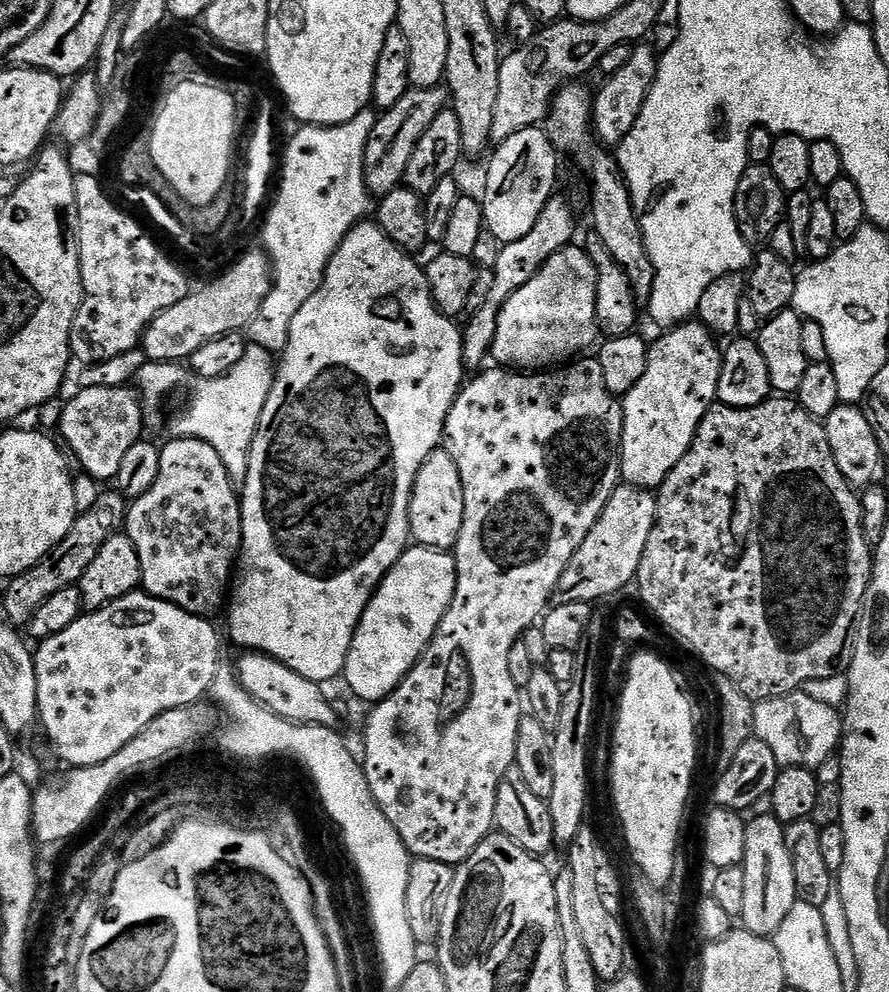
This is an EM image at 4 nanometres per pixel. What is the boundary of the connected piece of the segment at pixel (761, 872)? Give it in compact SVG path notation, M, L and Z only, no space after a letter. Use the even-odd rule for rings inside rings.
M753 816L746 823L746 854L743 869L746 874L746 898L742 905L742 923L747 931L775 937L786 914L796 905L794 886L794 862L790 862L790 850L786 850L785 825L775 816Z

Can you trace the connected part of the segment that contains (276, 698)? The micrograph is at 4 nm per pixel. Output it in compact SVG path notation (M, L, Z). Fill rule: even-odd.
M245 653L236 665L237 679L252 699L270 709L284 720L299 724L316 724L324 728L339 727L338 718L331 704L322 699L321 685L310 682L300 674L295 674L284 663L280 663L264 653Z

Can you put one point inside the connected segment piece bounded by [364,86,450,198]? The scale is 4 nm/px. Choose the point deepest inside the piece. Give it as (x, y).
(397, 129)

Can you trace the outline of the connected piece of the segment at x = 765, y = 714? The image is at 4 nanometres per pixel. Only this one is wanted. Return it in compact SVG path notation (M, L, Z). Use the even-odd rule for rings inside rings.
M797 690L769 700L761 700L754 707L753 733L759 740L766 742L770 750L774 750L774 758L785 768L810 768L819 769L819 764L824 764L828 759L833 759L834 753L839 749L842 735L842 716L824 700L816 696L807 696L807 691Z

